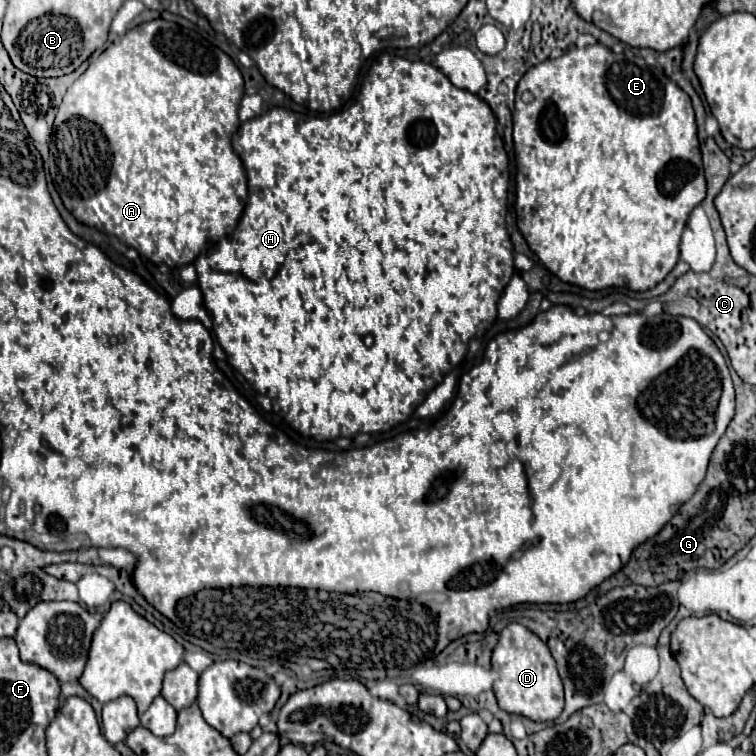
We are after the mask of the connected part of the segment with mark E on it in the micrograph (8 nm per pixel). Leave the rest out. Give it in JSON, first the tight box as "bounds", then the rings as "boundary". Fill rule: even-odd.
{"bounds":[513,44,706,292],"boundary":[[[602,44],[574,48],[564,52],[564,56],[552,60],[548,58],[542,64],[532,66],[520,80],[516,88],[513,119],[513,142],[516,154],[516,214],[518,228],[528,242],[530,250],[538,256],[538,260],[562,282],[598,292],[604,288],[628,288],[632,292],[646,292],[660,284],[676,266],[680,256],[680,236],[684,232],[686,220],[690,212],[706,198],[706,180],[702,170],[702,154],[696,134],[694,110],[690,96],[678,88],[660,68],[646,66],[644,58],[636,52],[628,50],[624,54],[614,54],[606,50]],[[530,92],[534,96],[532,102],[524,102],[522,94]]]}

